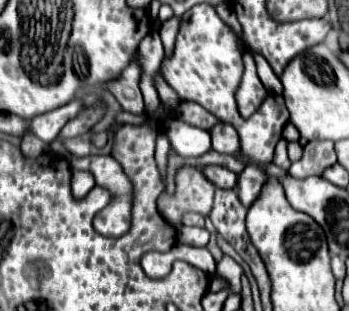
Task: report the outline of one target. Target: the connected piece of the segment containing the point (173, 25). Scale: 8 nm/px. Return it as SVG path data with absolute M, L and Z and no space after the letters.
M173 16L171 20L163 22L159 34L161 34L161 40L163 40L163 46L165 46L165 54L169 56L171 48L173 48L173 42L175 42L175 36L179 32L179 24L181 24L181 16Z

